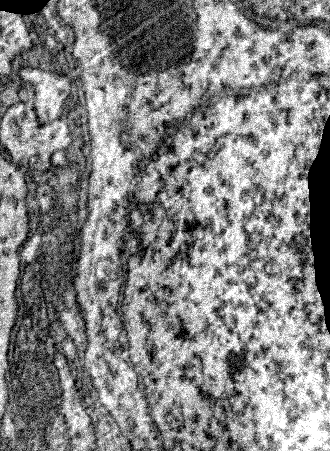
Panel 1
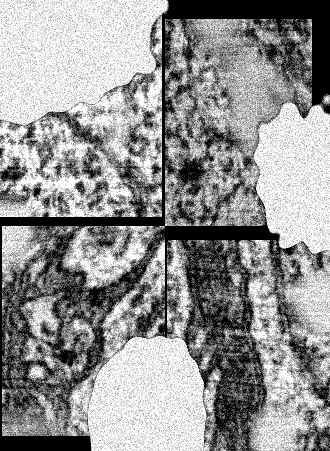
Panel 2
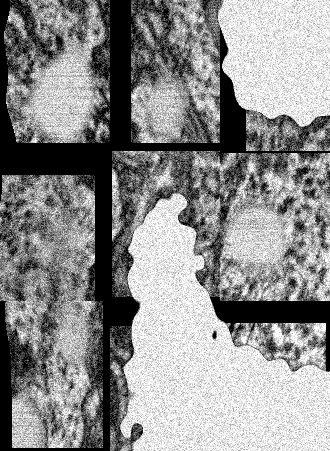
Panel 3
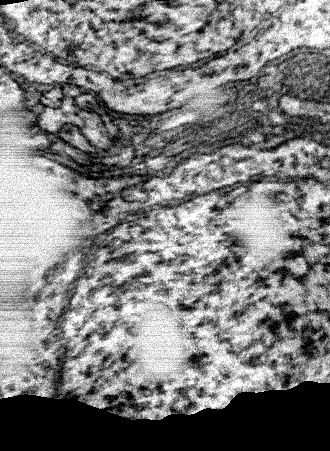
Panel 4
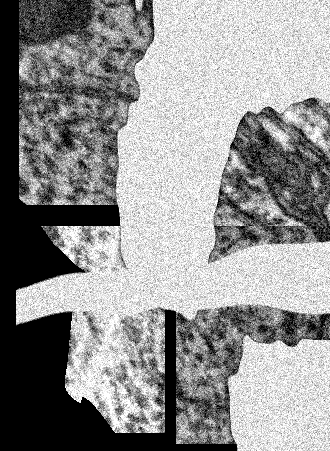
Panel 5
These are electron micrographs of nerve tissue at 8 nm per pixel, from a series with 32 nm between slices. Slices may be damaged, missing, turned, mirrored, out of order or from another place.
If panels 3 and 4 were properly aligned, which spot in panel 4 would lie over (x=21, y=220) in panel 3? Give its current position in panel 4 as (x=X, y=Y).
(x=129, y=34)

